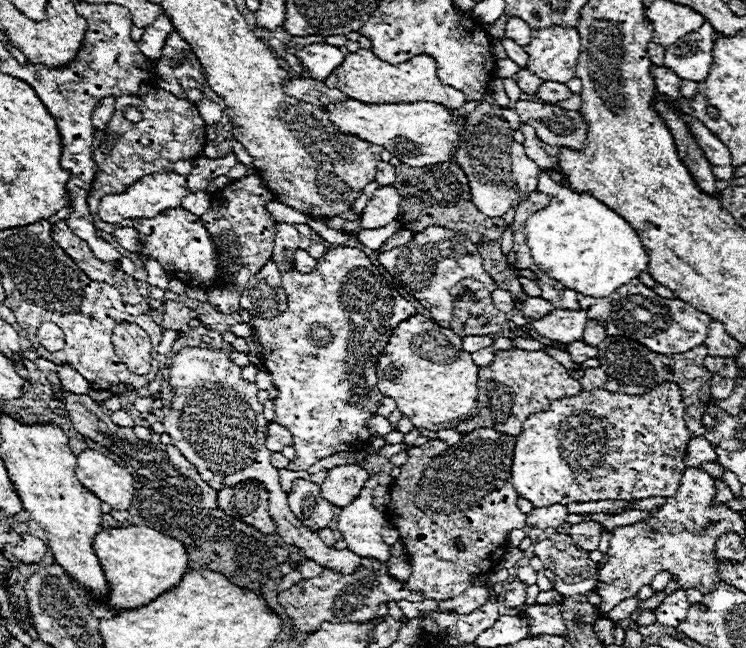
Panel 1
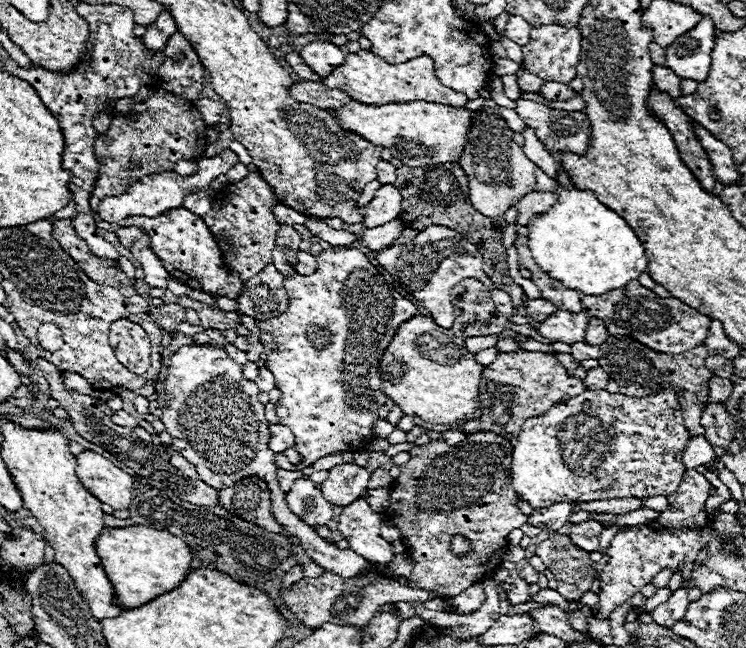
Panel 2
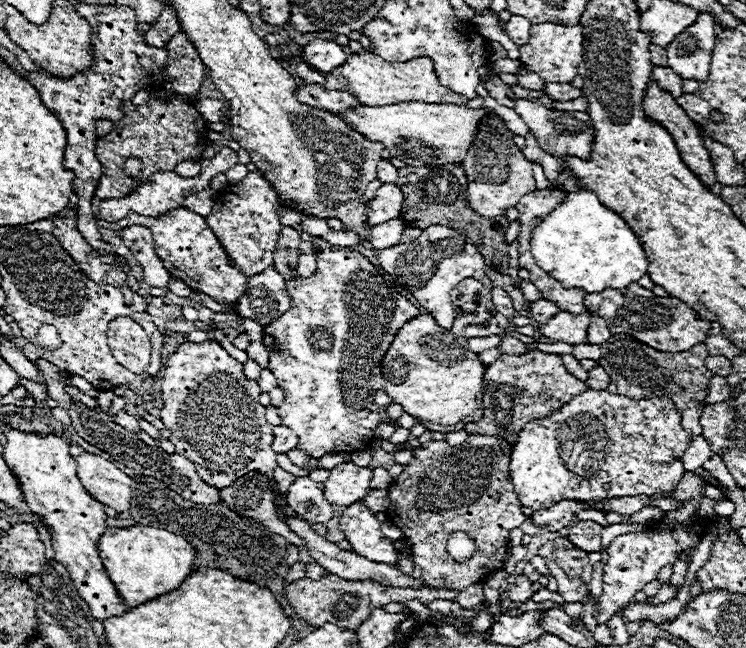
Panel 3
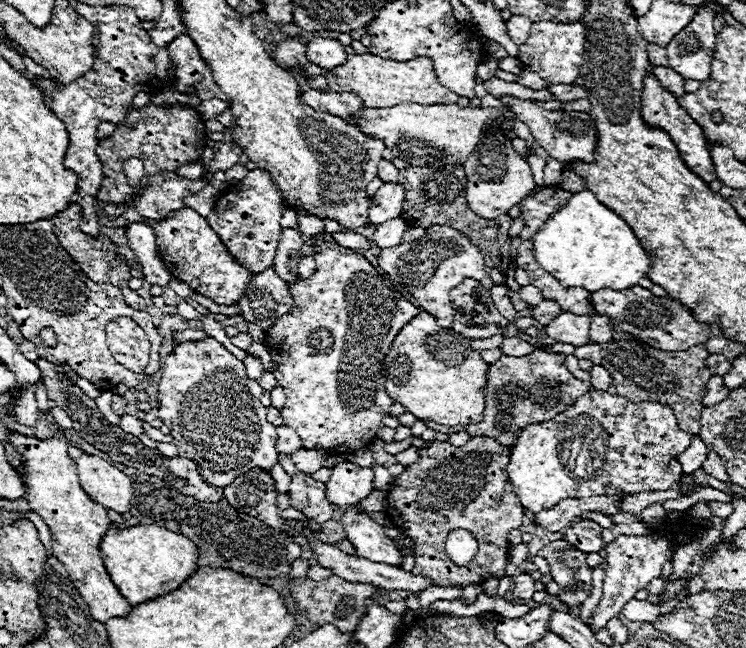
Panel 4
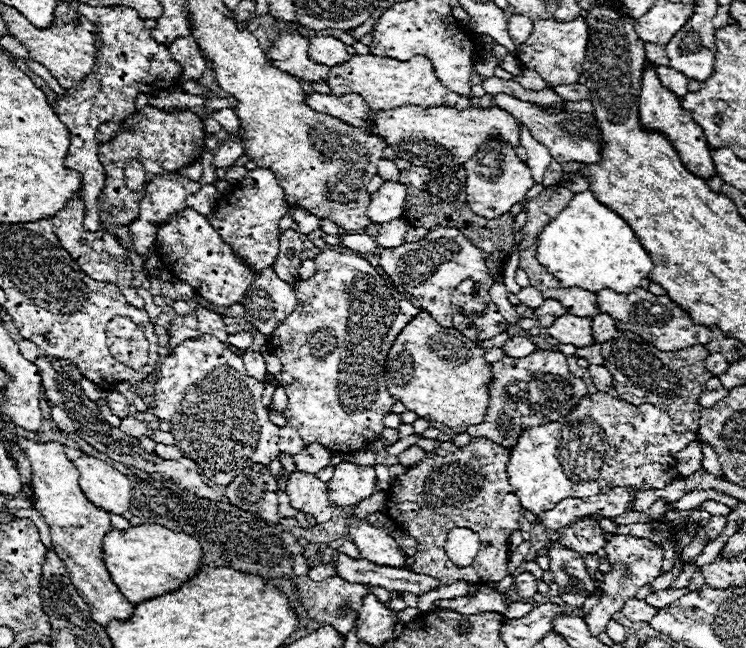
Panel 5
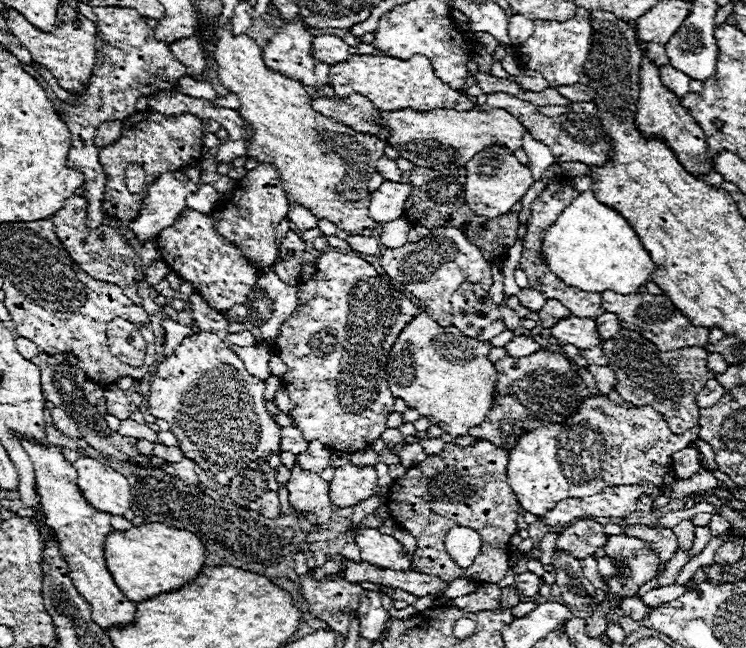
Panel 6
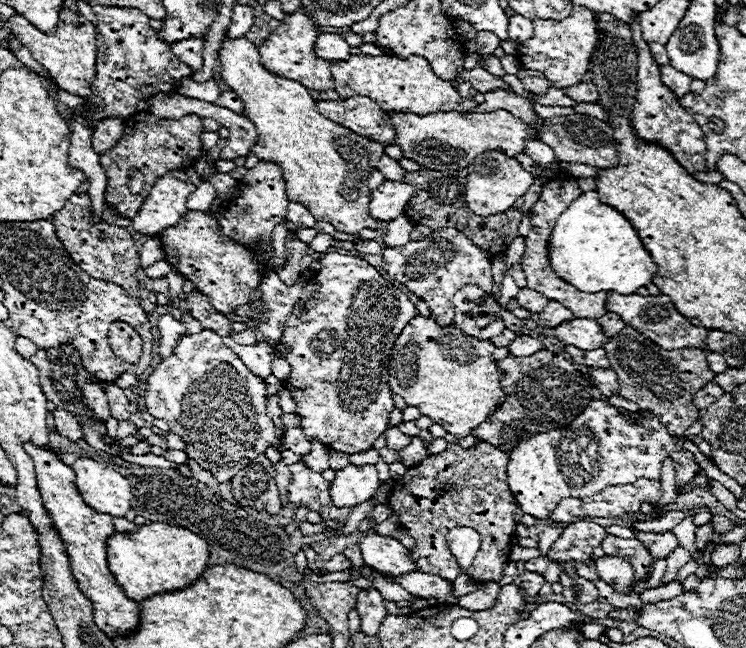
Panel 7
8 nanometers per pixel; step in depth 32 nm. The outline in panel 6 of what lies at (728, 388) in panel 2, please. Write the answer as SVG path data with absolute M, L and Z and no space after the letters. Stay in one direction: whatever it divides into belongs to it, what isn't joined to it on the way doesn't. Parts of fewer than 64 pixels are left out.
M710 378L710 382L706 382L702 394L698 394L698 406L700 406L700 408L710 408L710 406L714 406L714 402L718 402L724 394L726 394L726 390L718 384L718 380L716 380L716 378Z

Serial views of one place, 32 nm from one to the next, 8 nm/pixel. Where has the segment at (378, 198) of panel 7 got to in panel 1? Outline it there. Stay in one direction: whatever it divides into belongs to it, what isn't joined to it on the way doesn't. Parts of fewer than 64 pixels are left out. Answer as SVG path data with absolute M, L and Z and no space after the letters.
M392 186L378 188L372 198L368 200L362 218L360 218L360 228L362 230L374 230L382 228L390 222L396 220L398 210L400 210L400 194Z

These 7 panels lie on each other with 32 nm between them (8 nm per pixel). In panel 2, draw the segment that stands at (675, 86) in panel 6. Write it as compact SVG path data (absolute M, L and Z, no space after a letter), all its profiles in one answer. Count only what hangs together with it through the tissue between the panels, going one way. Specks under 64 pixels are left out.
M654 66L652 68L652 80L654 80L654 84L656 84L656 88L660 92L666 92L672 98L680 98L682 96L682 90L680 90L682 78L678 78L670 68Z

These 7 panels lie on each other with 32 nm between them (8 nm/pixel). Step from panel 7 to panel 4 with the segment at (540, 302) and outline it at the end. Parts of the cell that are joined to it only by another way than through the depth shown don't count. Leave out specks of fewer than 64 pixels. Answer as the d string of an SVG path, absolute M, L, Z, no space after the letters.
M522 286L522 288L520 288L520 298L522 298L524 302L528 302L530 306L534 306L534 304L538 304L538 302L544 300L544 298L542 298L542 292L540 292L536 286Z

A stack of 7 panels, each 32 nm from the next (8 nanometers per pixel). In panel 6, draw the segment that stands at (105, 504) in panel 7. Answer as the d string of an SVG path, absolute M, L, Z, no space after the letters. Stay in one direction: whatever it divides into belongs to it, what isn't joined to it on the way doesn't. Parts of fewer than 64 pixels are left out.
M80 456L74 468L78 468L78 486L84 498L96 510L114 516L124 516L130 510L132 494L126 476L90 456Z

